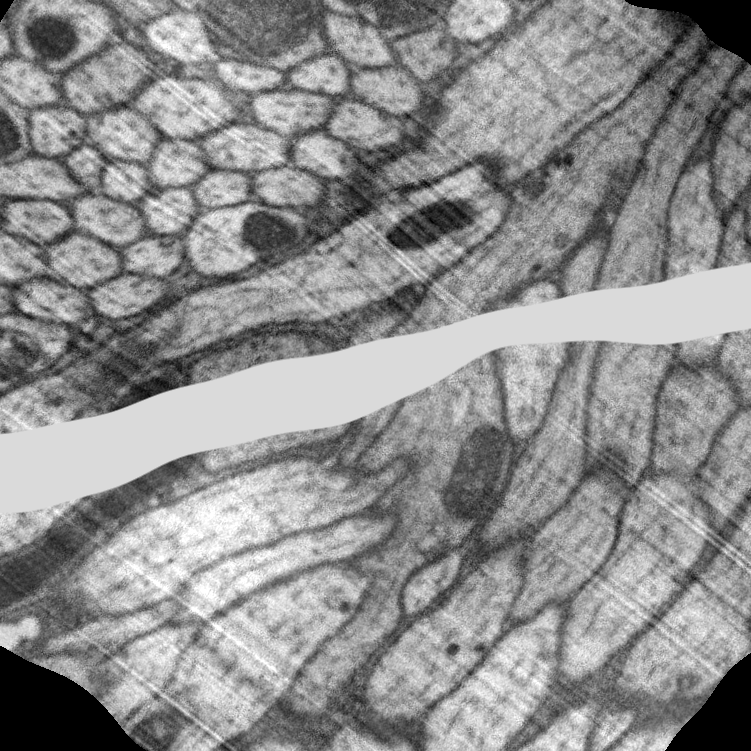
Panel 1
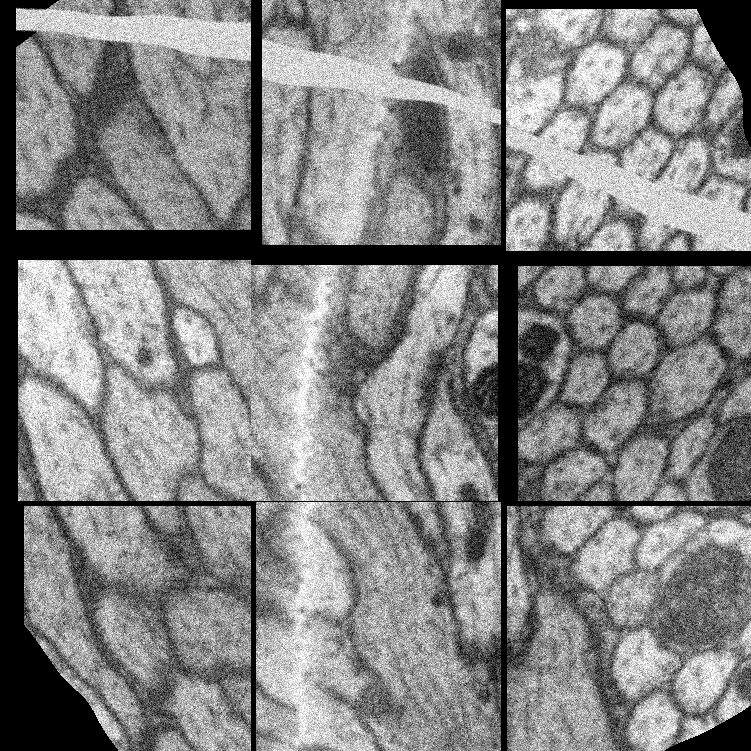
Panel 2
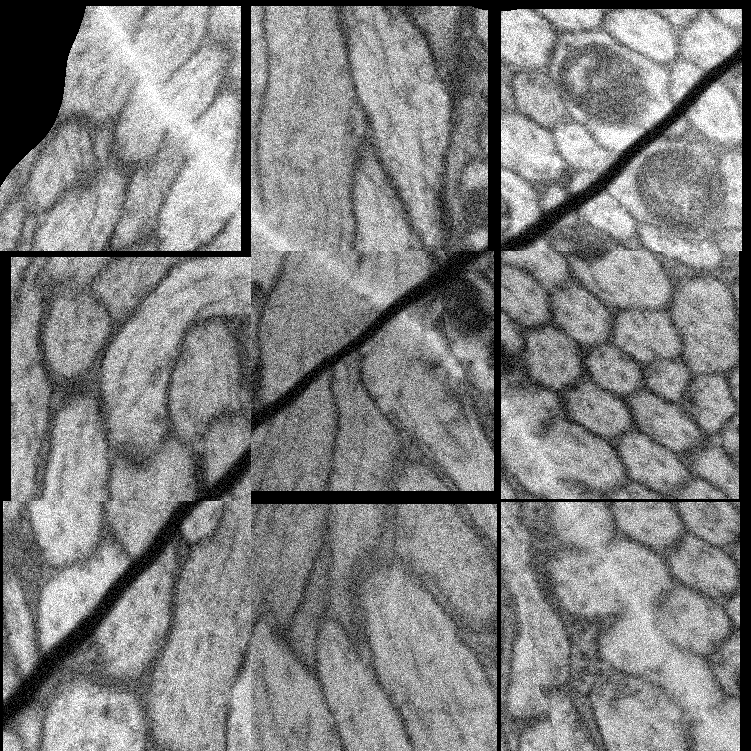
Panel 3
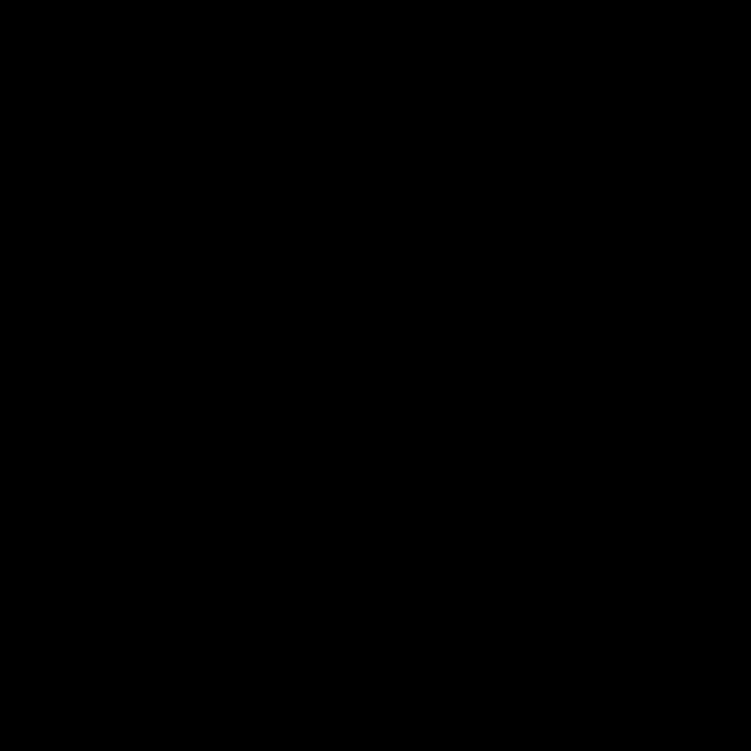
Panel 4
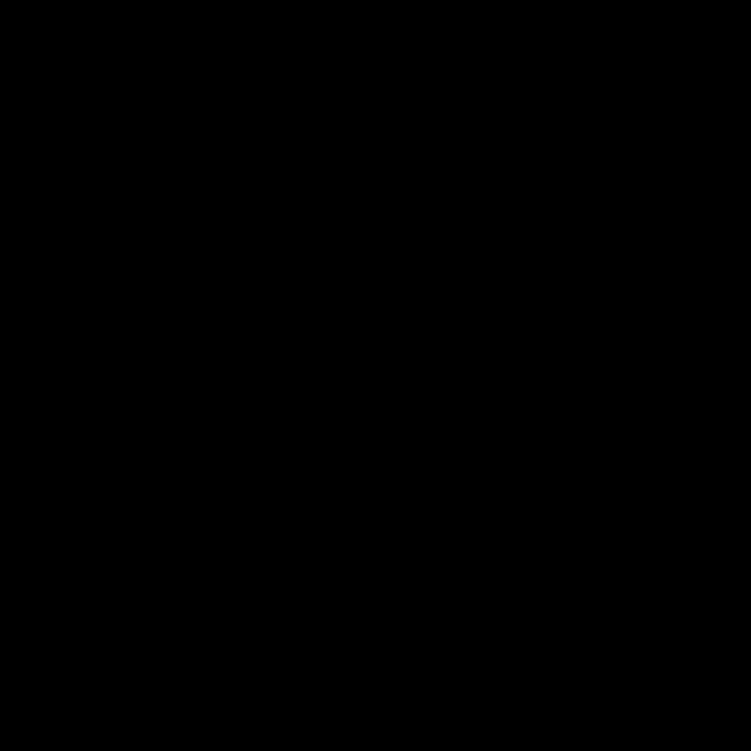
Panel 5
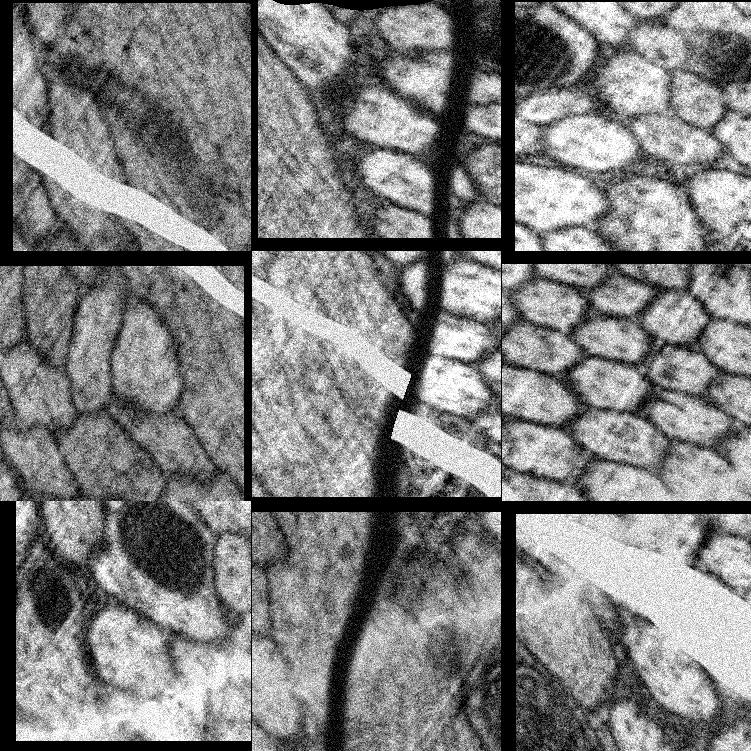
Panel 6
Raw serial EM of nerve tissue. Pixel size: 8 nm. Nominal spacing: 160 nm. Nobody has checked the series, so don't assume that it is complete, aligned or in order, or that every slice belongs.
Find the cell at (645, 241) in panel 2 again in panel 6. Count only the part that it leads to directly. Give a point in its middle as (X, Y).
(620, 340)

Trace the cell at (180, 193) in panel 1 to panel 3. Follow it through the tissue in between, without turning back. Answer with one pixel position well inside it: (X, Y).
(552, 359)

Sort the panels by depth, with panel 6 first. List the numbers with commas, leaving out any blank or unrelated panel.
6, 3, 2, 1

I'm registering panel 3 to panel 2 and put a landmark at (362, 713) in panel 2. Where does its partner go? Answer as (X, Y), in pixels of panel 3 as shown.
(259, 104)

